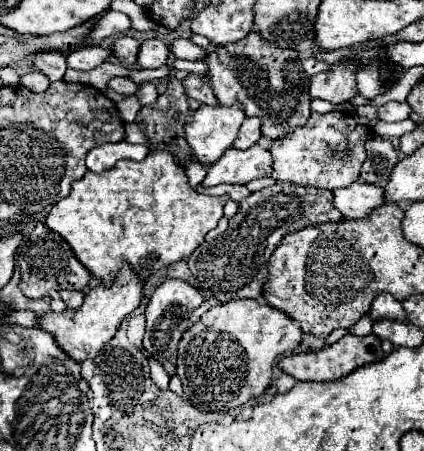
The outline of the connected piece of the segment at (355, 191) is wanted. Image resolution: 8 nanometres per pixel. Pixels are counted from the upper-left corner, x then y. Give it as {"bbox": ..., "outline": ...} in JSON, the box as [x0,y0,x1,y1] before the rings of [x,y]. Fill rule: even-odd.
{"bbox":[335,183,385,219],"outline":[[[351,183],[349,187],[335,189],[335,207],[345,219],[363,219],[373,209],[385,203],[385,189],[369,183]]]}

